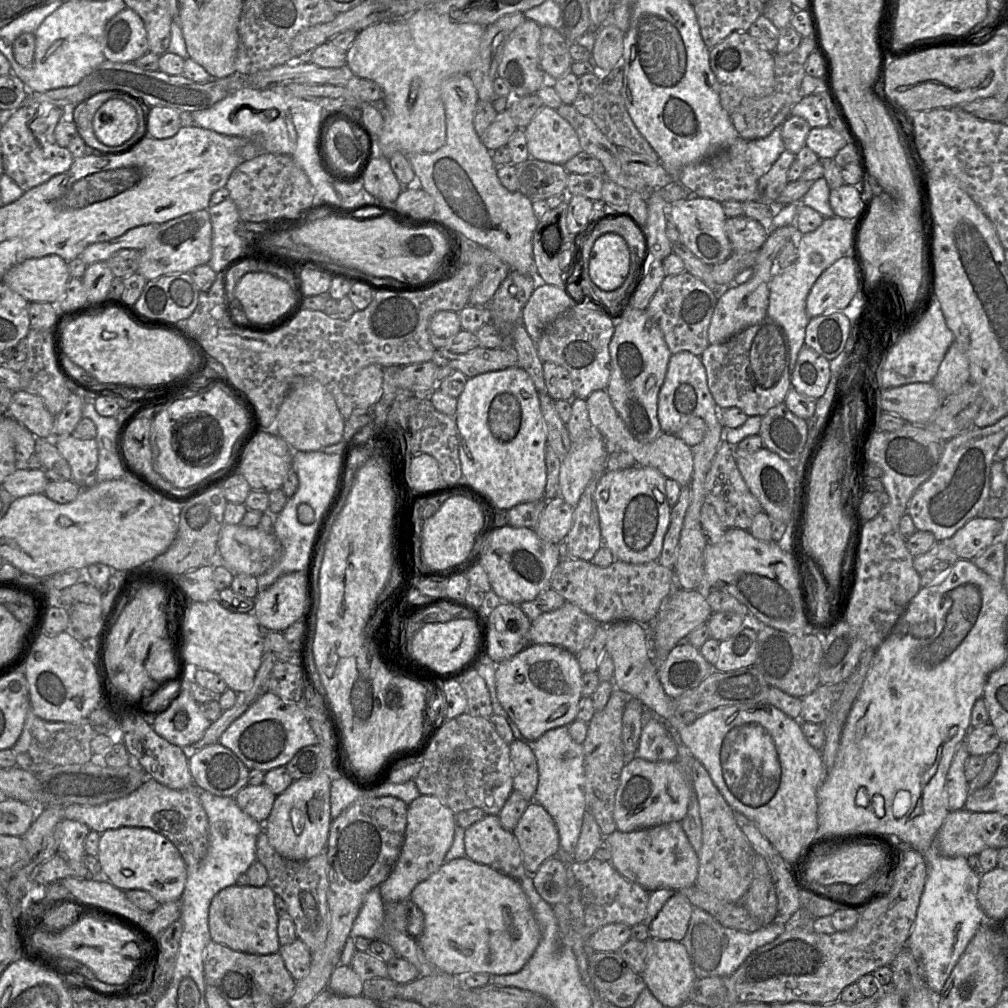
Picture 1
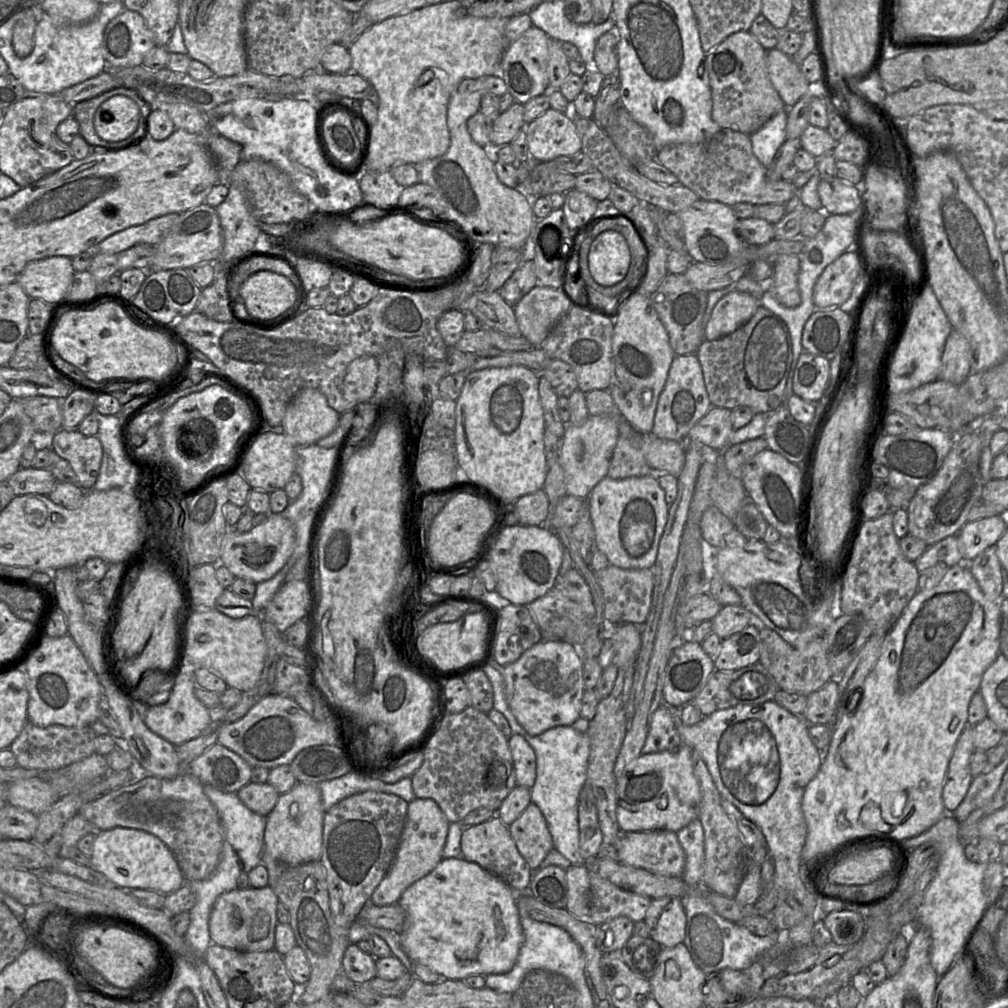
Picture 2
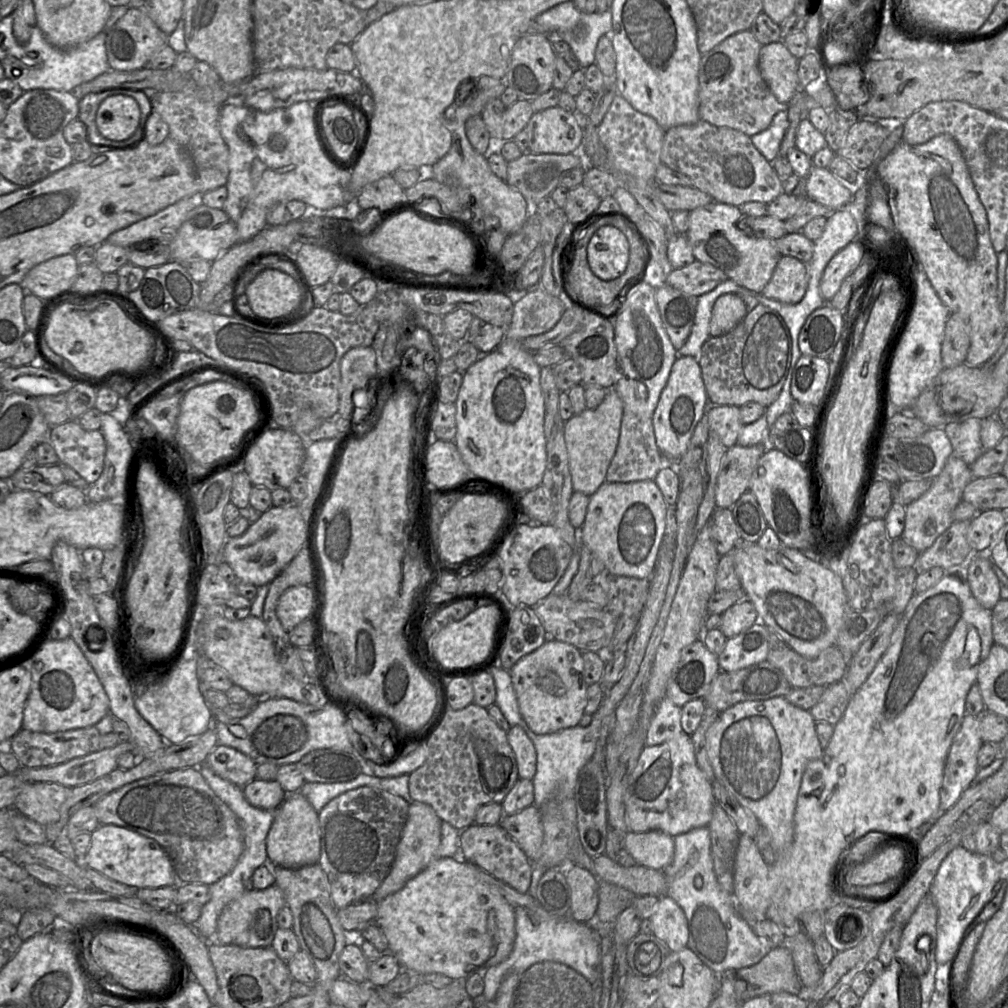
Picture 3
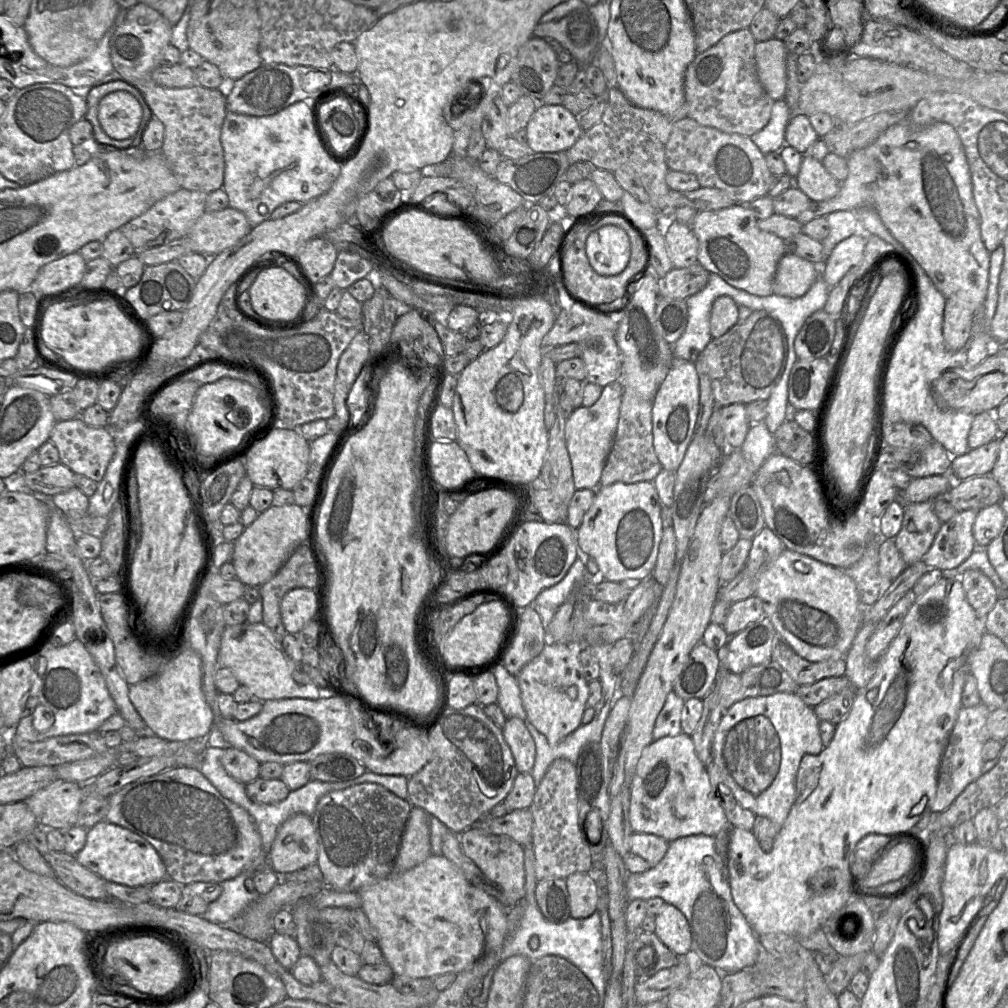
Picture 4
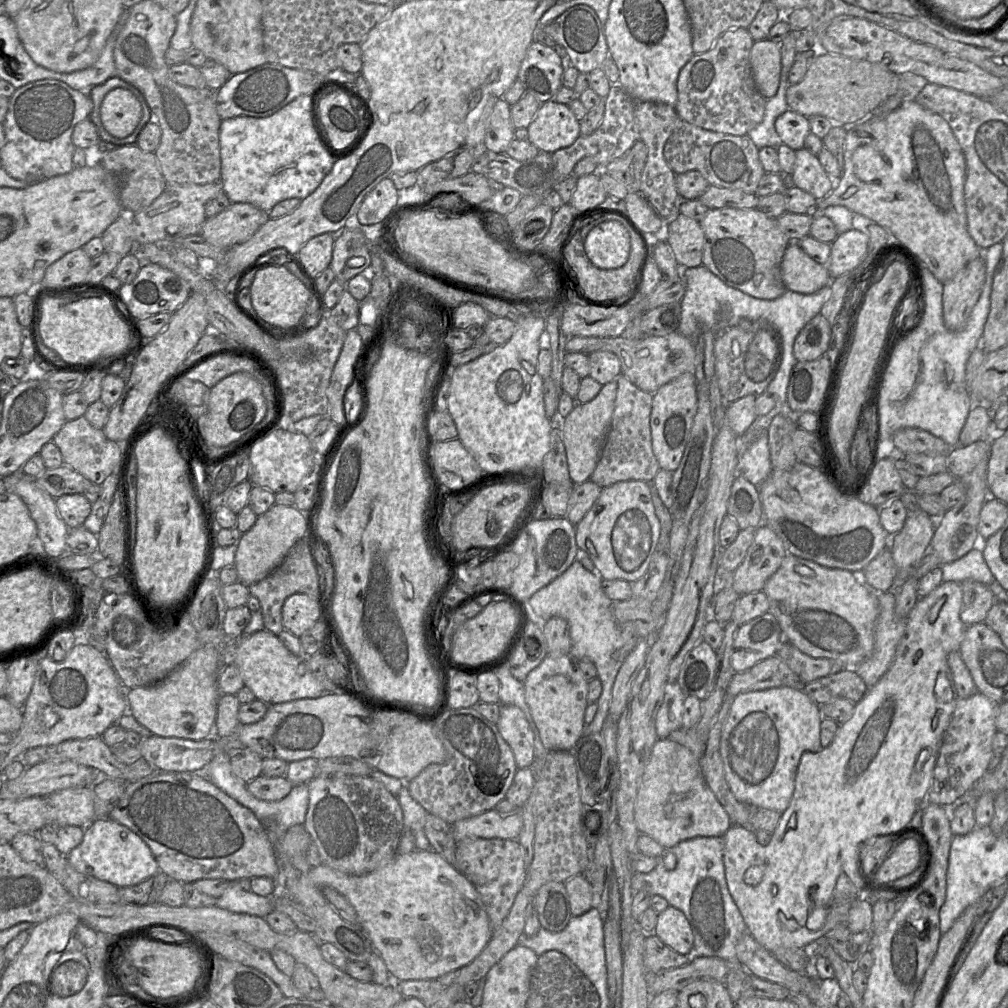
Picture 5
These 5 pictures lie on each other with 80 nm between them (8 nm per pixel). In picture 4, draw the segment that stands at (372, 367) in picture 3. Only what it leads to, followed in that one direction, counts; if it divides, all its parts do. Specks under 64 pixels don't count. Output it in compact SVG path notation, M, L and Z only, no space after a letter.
M364 331L359 332L341 354L336 371L334 385L334 409L342 423L349 422L350 414L347 407L349 392L361 369L369 359L369 344Z

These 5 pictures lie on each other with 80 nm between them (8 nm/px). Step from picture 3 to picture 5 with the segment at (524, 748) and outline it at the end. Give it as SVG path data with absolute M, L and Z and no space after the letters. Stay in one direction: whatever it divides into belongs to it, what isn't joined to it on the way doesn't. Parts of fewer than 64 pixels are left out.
M501 704L496 726L510 746L518 769L529 768L535 759L534 733L523 711L514 705Z

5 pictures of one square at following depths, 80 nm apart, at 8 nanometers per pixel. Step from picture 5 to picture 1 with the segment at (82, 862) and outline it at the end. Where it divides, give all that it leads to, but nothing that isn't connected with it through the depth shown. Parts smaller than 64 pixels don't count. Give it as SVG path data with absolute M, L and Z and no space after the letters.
M127 826L104 831L100 835L97 859L111 884L123 891L147 891L160 904L180 900L183 894L188 875L184 859L167 837L150 828Z

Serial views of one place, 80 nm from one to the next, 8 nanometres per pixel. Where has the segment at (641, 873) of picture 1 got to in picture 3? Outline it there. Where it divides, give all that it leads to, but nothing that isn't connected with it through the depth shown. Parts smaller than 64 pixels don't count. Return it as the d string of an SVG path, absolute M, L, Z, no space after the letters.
M628 831L623 837L623 848L637 865L663 871L674 858L674 838L662 831Z

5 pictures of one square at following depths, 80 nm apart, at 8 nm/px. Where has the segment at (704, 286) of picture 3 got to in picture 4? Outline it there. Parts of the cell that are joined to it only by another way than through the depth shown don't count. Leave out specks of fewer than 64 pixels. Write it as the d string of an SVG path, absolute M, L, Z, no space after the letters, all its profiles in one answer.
M700 263L672 268L664 277L658 278L658 296L685 300L706 286L709 274Z

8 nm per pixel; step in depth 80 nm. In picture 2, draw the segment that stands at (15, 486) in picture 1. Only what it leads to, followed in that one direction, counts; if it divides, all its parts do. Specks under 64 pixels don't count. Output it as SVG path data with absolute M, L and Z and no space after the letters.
M20 468L7 481L15 496L31 493L48 496L54 489L57 481L46 468Z

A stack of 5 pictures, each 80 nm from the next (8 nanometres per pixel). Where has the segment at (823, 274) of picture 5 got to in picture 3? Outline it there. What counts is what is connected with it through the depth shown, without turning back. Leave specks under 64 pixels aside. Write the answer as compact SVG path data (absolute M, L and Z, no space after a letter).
M781 255L762 295L786 304L802 300L808 286L806 263L792 256Z

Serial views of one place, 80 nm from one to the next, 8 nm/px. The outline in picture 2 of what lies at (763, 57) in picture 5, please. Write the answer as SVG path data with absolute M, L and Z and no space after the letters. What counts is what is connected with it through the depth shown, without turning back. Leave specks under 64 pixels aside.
M777 48L768 50L766 67L769 79L786 107L792 107L808 93L809 82L790 56Z

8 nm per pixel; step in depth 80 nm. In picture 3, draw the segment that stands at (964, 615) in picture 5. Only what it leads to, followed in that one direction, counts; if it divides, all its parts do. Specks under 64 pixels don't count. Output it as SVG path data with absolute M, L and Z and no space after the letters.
M974 556L967 569L967 581L976 600L992 610L1000 598L1000 582L993 571L992 559Z

